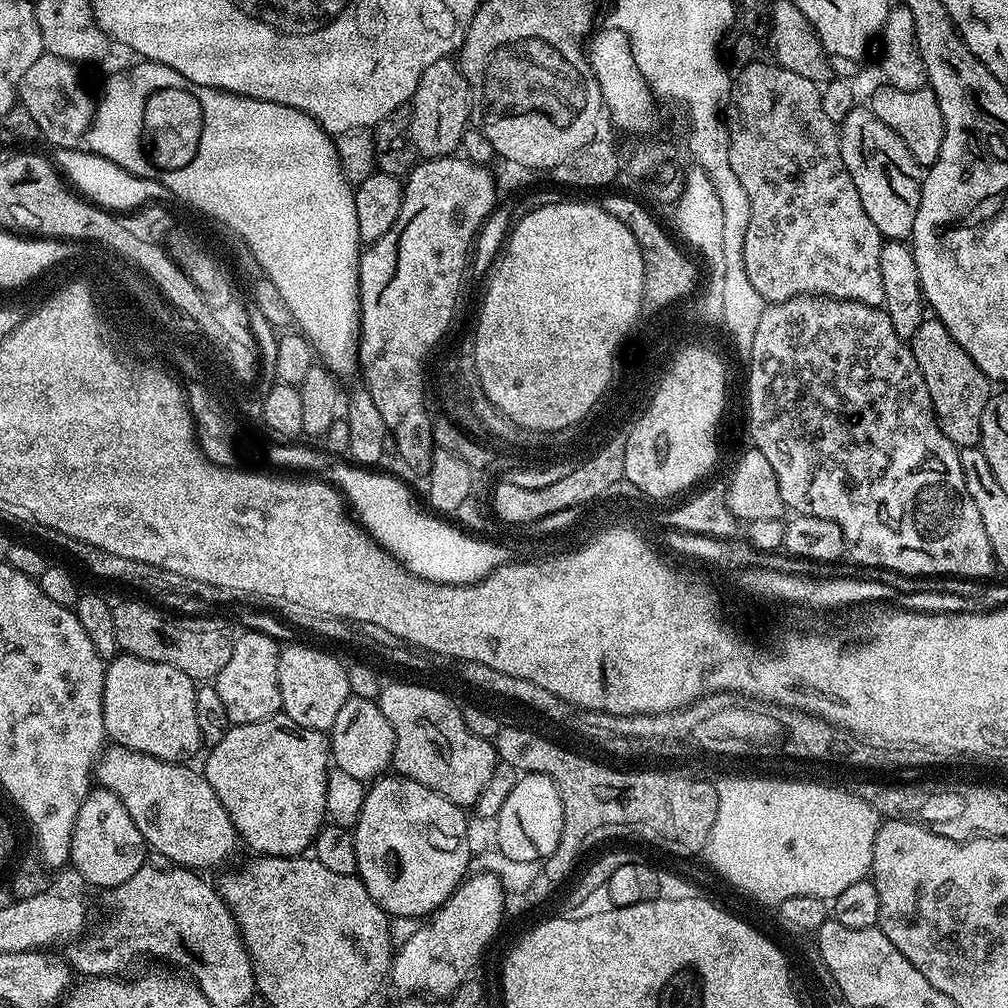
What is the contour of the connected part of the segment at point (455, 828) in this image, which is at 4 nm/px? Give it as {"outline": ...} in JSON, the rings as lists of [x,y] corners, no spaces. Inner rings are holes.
{"outline":[[[385,774],[369,783],[364,793],[362,814],[354,825],[356,842],[356,871],[366,886],[370,898],[389,917],[411,916],[427,918],[447,902],[469,875],[468,820],[461,805],[442,798],[434,790],[414,782],[409,776]]]}

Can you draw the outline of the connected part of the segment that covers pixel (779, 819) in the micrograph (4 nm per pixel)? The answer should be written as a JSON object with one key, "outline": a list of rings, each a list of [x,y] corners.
{"outline":[[[728,776],[725,780],[715,781],[718,794],[718,814],[714,818],[714,826],[708,835],[708,842],[704,845],[703,855],[708,855],[708,864],[716,876],[724,872],[728,879],[732,879],[741,888],[746,888],[764,901],[777,901],[779,904],[786,898],[795,898],[797,894],[810,894],[814,898],[822,898],[829,902],[836,899],[846,886],[865,879],[872,870],[872,855],[874,842],[880,830],[882,816],[876,812],[870,802],[866,802],[855,791],[847,792],[844,788],[835,788],[832,784],[815,784],[812,780],[771,780],[768,776]]]}

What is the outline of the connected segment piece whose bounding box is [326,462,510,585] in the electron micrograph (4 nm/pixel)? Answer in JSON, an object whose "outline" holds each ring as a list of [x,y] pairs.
{"outline":[[[336,462],[332,469],[326,473],[327,479],[339,488],[345,501],[350,505],[355,519],[359,521],[365,532],[396,557],[400,563],[405,564],[416,576],[429,580],[435,584],[476,584],[485,580],[494,570],[503,564],[509,563],[509,549],[495,544],[492,540],[479,540],[476,534],[469,534],[461,530],[455,523],[447,524],[447,519],[433,514],[431,511],[419,508],[412,501],[412,492],[396,476],[383,476],[380,470],[369,470],[364,466],[353,466],[348,462]]]}

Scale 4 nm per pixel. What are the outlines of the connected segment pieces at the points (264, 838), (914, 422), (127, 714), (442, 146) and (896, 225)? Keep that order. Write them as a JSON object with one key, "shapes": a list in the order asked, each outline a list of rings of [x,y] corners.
{"shapes":[[[[277,714],[258,722],[232,724],[228,733],[219,742],[211,745],[207,751],[208,757],[205,758],[204,765],[202,765],[203,774],[210,782],[214,794],[218,794],[218,802],[222,802],[226,814],[230,814],[230,822],[236,827],[239,839],[243,843],[245,840],[253,848],[253,853],[265,856],[298,856],[307,849],[304,848],[307,844],[309,847],[315,841],[316,835],[320,833],[320,829],[326,823],[326,782],[330,771],[330,744],[325,733],[303,728],[295,724],[288,716]]],[[[795,296],[781,304],[768,304],[758,321],[758,331],[754,334],[750,355],[752,369],[750,390],[746,394],[746,424],[755,429],[754,435],[750,437],[755,451],[766,454],[766,462],[770,462],[774,469],[774,478],[778,478],[778,490],[782,490],[785,509],[802,516],[826,518],[838,525],[844,535],[847,555],[852,555],[860,566],[884,567],[886,570],[916,577],[985,578],[992,571],[997,571],[996,555],[990,546],[990,538],[986,538],[982,514],[978,514],[978,506],[974,506],[974,498],[970,498],[970,490],[966,490],[958,448],[941,430],[932,412],[932,402],[922,378],[922,370],[918,370],[918,362],[911,347],[900,339],[883,307],[871,308],[853,300],[833,300],[830,296]]],[[[117,654],[104,669],[104,731],[113,745],[159,760],[183,761],[202,748],[198,714],[194,714],[197,681],[182,670],[146,658]]],[[[455,59],[439,60],[430,66],[430,70],[426,70],[416,95],[410,101],[412,141],[417,157],[437,160],[443,156],[452,156],[459,149],[460,139],[470,127],[471,102],[472,89]]],[[[857,106],[852,108],[850,114],[838,126],[840,134],[840,149],[842,150],[842,162],[846,162],[846,170],[850,170],[850,178],[862,198],[862,210],[870,214],[870,222],[878,226],[881,237],[884,240],[907,241],[914,230],[914,218],[918,218],[918,202],[922,202],[922,186],[924,185],[925,169],[910,154],[906,142],[882,122],[872,112],[871,107]]]]}

